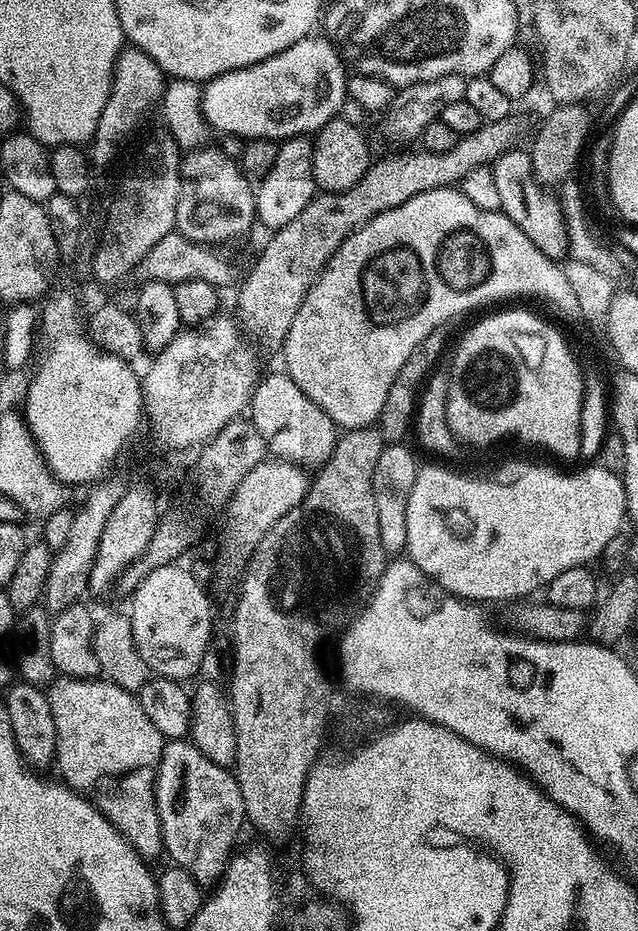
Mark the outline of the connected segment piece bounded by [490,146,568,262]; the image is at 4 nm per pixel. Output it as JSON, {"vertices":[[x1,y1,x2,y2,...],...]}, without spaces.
{"vertices":[[519,146,510,147,497,160,492,161,490,167,494,183,498,185,500,211,510,218,510,222,514,222,514,226,518,226,518,230,522,230,522,234,526,234,526,238,530,238,530,242,534,242,534,246,538,246,538,250,542,250,542,254,546,254,554,262,563,261,568,256,568,227,564,221,564,212,560,209,559,199,555,195,551,196,548,193,551,191,545,190,536,181,531,151,524,149,523,152]]}

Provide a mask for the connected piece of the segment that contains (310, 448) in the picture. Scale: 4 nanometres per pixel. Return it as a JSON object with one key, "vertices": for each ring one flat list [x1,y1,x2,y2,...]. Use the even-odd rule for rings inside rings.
{"vertices":[[277,370,263,377,252,391,250,419,253,426,268,441,268,452,273,457,301,466,319,466,331,456,338,439,338,429,330,417,302,390,288,373]]}

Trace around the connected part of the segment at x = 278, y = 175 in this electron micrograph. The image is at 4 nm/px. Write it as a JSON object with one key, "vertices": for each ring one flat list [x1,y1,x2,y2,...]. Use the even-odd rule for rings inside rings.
{"vertices":[[307,135,290,137,280,144,278,158,274,158,274,166,270,166,270,174,266,174,255,185,256,220,267,230,275,230,286,226,286,222,294,222,302,210,317,195,314,182,314,150,312,140]]}

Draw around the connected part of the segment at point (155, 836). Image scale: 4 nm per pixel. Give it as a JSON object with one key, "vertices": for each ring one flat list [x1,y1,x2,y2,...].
{"vertices":[[57,675,47,685,46,691,50,714,54,714,54,764,60,767,59,779,79,796,85,796,131,842,138,855,152,862,156,855,164,852,160,815,156,809,156,768,160,765,166,737,156,729,154,722,150,722,150,718,146,718,146,710,142,710,139,699,107,678,79,680,73,676]]}

